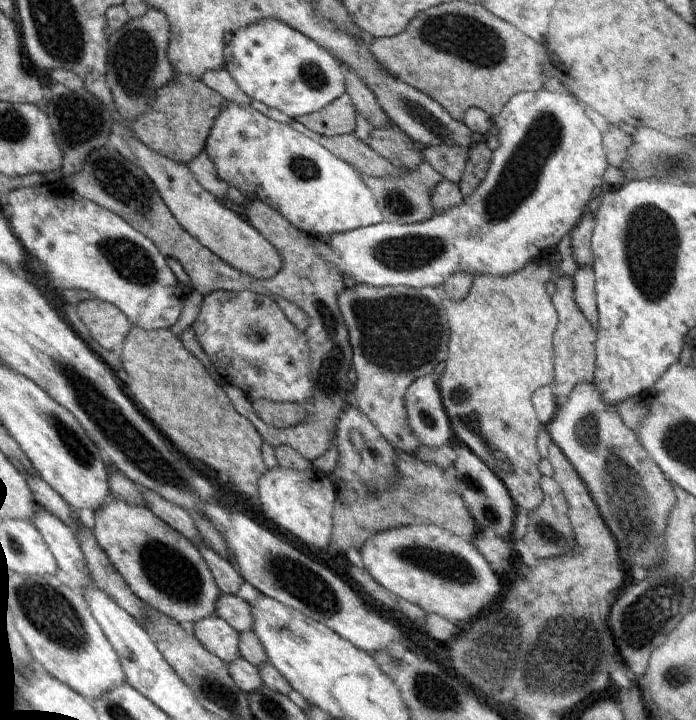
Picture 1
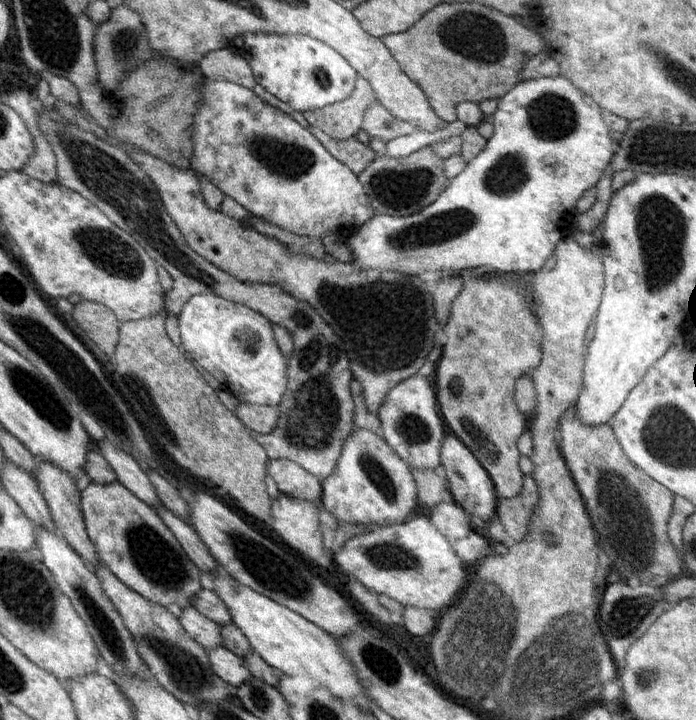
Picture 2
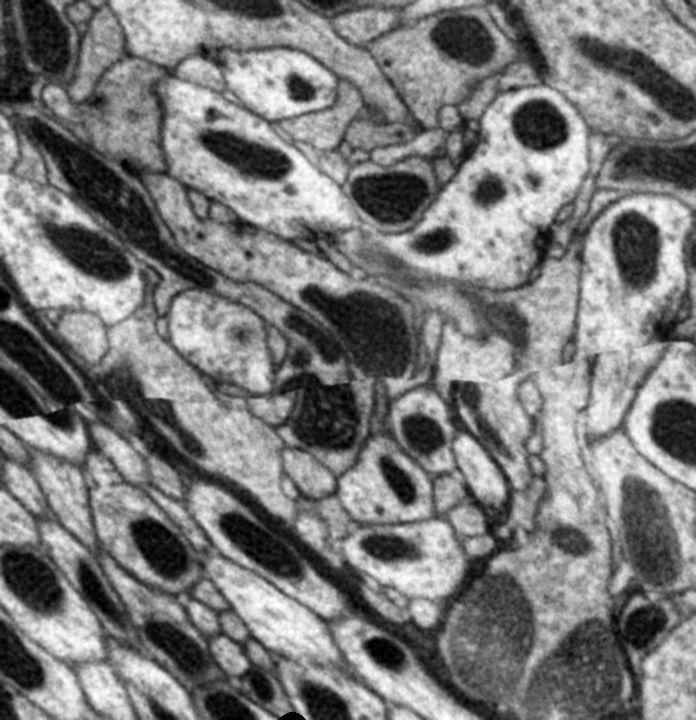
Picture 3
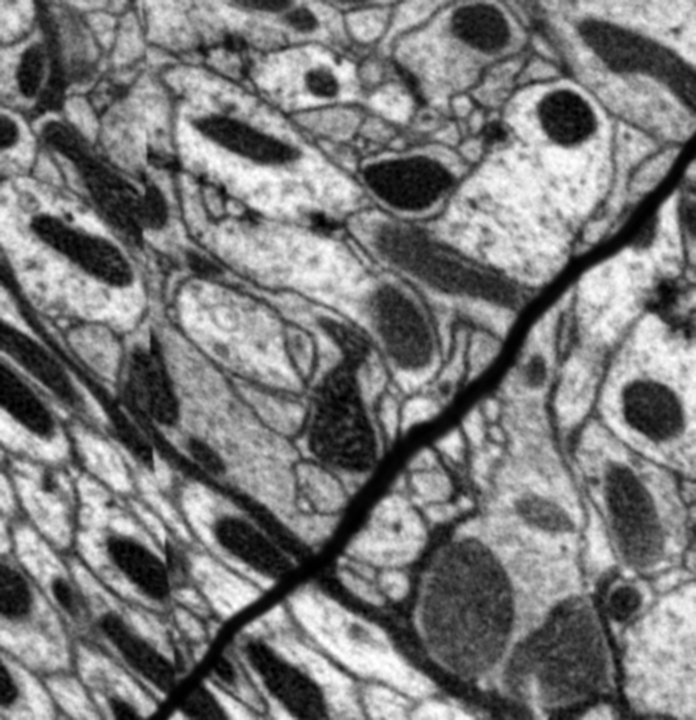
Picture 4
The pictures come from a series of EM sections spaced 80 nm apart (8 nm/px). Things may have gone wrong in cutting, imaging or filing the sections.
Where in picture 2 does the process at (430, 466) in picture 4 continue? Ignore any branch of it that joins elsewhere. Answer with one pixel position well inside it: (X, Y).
(433, 489)

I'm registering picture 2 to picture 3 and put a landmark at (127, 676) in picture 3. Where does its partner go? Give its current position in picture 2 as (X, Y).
(110, 680)

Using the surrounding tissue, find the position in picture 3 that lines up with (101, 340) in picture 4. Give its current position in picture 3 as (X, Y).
(87, 329)

